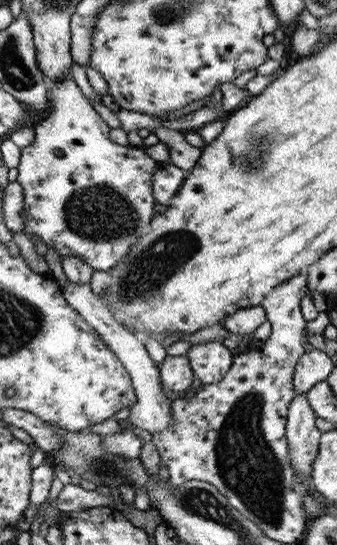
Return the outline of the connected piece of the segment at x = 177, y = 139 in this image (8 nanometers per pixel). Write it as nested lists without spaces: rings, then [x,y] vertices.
[[[156,127],[152,132],[162,142],[168,146],[170,164],[178,169],[188,171],[200,156],[200,149],[191,147],[183,139],[181,132],[172,131],[168,127]]]

